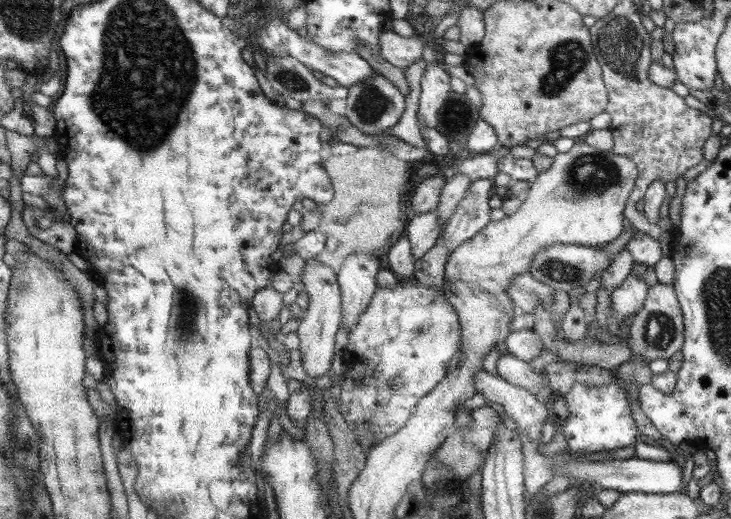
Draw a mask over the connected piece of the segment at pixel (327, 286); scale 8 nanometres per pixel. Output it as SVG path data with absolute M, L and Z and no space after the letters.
M316 257L306 260L305 271L301 275L301 282L305 285L306 292L310 297L310 306L303 313L301 324L298 327L300 340L300 354L302 355L302 367L310 378L320 378L328 375L332 367L334 357L334 338L341 325L341 290L337 281L337 274L322 265Z

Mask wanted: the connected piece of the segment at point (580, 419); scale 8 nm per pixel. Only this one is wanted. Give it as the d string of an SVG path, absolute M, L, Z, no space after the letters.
M615 381L602 386L587 387L575 382L566 394L560 394L564 403L568 403L570 415L561 426L572 453L602 452L626 448L636 442L638 428L632 418L632 410L626 398L626 390Z

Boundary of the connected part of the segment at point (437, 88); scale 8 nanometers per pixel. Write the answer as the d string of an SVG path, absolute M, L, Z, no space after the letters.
M440 61L425 68L421 77L420 106L417 112L419 126L435 128L438 122L439 110L444 107L450 90L450 74Z

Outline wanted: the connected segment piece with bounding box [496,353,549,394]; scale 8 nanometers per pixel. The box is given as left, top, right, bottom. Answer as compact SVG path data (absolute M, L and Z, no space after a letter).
M512 353L507 355L501 355L496 365L498 375L504 380L507 380L510 384L525 388L532 394L538 392L545 384L545 380L548 381L541 373L532 371L528 365L528 361L518 359L513 356Z

